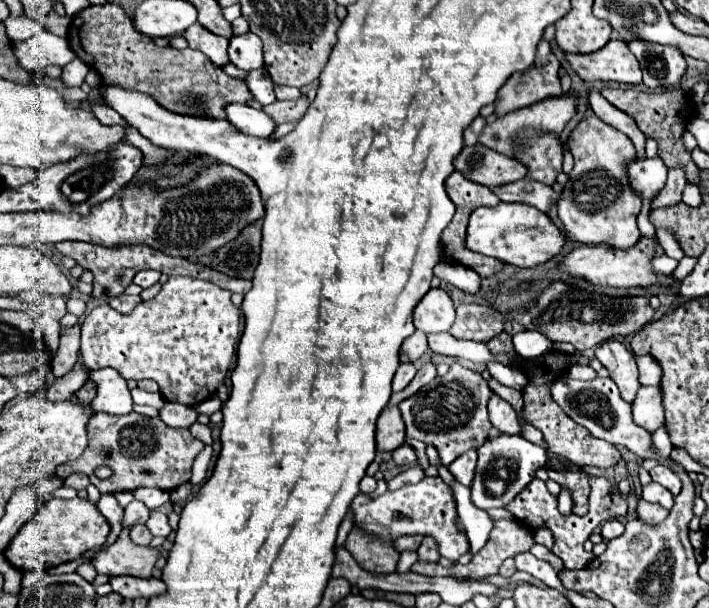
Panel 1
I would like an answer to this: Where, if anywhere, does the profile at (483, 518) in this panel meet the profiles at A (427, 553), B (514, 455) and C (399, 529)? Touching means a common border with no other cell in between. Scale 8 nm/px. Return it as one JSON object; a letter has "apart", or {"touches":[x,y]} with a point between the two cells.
{"A":"apart","B":{"touches":[474,504]},"C":{"touches":[455,502]}}

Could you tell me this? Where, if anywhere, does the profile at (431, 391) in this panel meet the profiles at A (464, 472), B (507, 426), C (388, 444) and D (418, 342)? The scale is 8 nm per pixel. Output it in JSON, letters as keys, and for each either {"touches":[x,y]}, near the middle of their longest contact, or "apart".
{"A":{"touches":[461,453]},"B":{"touches":[487,410]},"C":{"touches":[403,421]},"D":"apart"}

